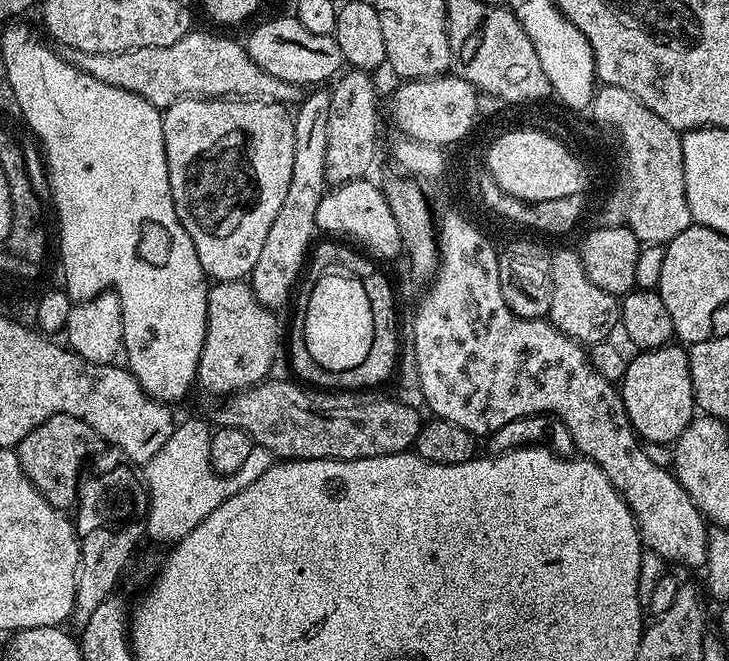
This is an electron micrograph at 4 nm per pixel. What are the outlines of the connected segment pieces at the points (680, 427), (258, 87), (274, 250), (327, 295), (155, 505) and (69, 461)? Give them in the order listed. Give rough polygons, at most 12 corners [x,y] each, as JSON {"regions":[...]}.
{"regions":[[[688,348],[635,353],[618,381],[641,441],[675,445],[697,415]],[[189,30],[111,56],[67,49],[80,71],[165,109],[185,98],[270,100],[302,88],[236,40]],[[330,91],[294,112],[294,171],[250,283],[280,310],[317,235]],[[329,274],[302,308],[311,363],[358,366],[374,336],[363,279]],[[179,421],[143,465],[149,541],[181,540],[274,463],[254,446],[229,476],[212,432]],[[54,414],[14,451],[30,482],[61,510],[80,467],[102,448],[93,428]]]}

